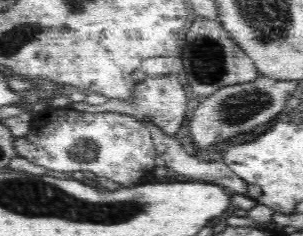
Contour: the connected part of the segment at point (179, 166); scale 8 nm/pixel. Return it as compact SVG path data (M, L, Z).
M146 120L143 123L151 133L153 144L165 161L165 169L186 175L194 181L206 181L228 188L232 193L248 196L248 183L226 165L223 160L205 161L200 155L191 155L176 139Z

